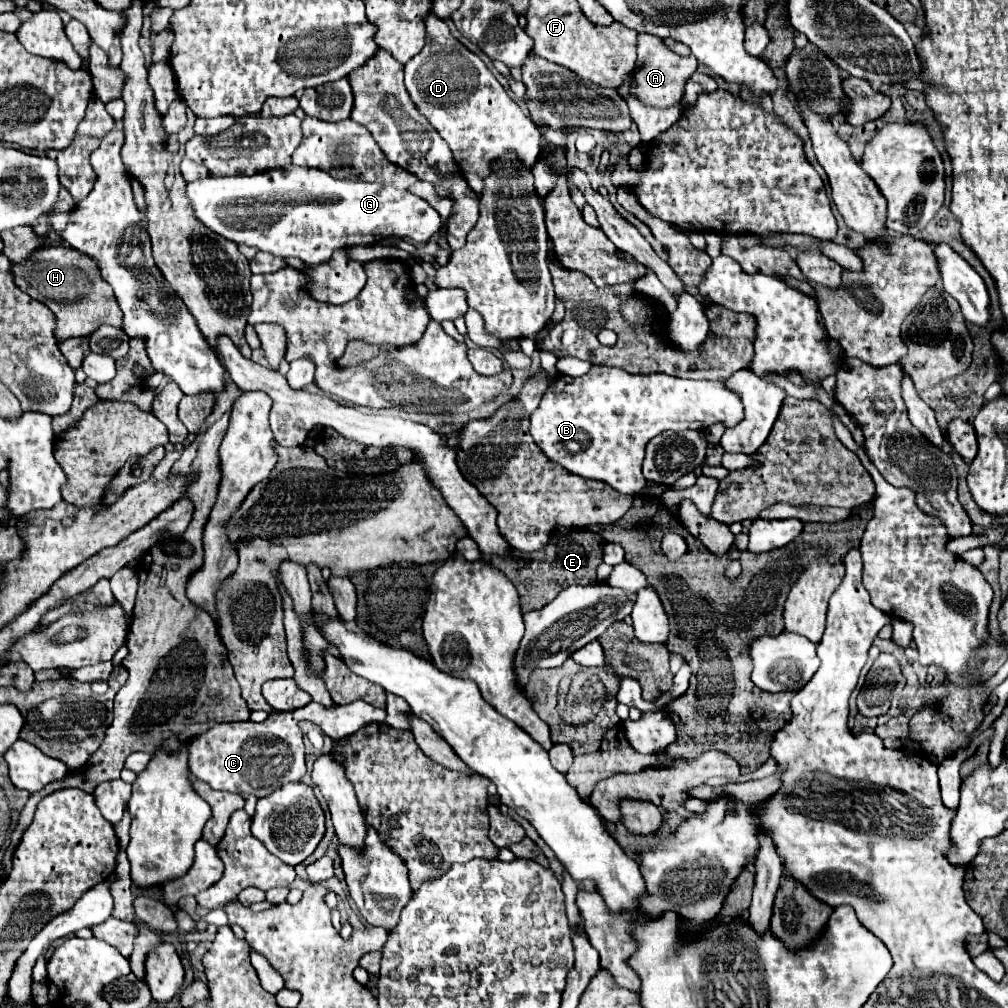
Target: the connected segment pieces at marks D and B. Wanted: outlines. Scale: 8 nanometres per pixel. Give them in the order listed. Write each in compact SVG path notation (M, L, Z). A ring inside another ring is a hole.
M427 14L425 24L427 44L405 64L405 86L415 108L449 144L467 184L481 196L485 176L489 176L491 166L501 156L515 154L527 168L535 164L541 152L541 134L533 120L529 120L487 70L483 60L455 40L441 18Z
M593 366L585 376L559 376L557 384L549 388L539 408L531 414L531 436L541 452L551 460L561 464L567 472L587 479L598 480L609 484L622 494L641 494L645 488L645 478L641 474L641 462L645 456L645 444L661 434L663 430L705 430L713 422L721 420L727 426L735 426L743 418L743 404L727 390L721 382L709 380L683 380L677 376L665 374L629 374L619 368ZM619 458L631 458L629 466Z

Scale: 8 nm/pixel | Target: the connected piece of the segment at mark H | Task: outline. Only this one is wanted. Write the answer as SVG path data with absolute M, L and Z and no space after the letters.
M45 244L27 262L13 264L11 270L15 274L15 284L35 300L49 306L55 314L57 340L89 336L103 324L121 328L121 308L115 300L113 290L101 278L97 260L93 260L91 256L85 256L83 252L69 248L67 244Z

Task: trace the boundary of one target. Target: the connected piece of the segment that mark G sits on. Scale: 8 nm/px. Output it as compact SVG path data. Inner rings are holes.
M285 166L275 168L257 176L237 176L237 178L201 178L195 182L187 182L187 198L191 202L193 214L201 224L207 224L209 230L217 232L219 236L233 240L235 244L245 244L269 252L273 256L289 258L295 256L303 260L307 266L317 266L327 262L333 252L349 246L371 246L389 236L407 236L415 242L427 242L441 226L443 220L439 212L423 198L411 194L409 190L397 190L393 186L383 184L369 184L359 180L337 180L323 170L307 168L307 166ZM317 192L329 192L329 196L317 196Z

